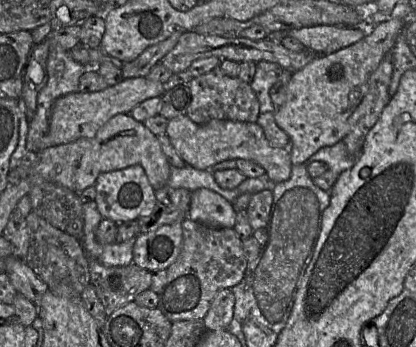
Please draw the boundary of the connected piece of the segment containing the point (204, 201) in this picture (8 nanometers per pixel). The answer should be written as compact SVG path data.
M207 188L191 192L188 218L213 228L233 228L236 221L233 204Z

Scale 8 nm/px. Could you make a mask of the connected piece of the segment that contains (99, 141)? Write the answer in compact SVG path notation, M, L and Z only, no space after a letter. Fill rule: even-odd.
M117 114L97 131L94 138L79 138L70 143L38 151L37 172L45 180L79 194L93 186L99 174L136 164L142 166L155 190L167 185L171 165L161 149L157 136L129 114Z

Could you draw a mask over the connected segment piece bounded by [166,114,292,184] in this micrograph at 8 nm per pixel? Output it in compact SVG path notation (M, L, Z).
M185 114L169 120L166 135L186 165L199 170L209 170L215 164L226 160L245 159L262 166L268 178L275 184L286 181L291 176L289 148L270 145L256 122L214 119L205 124L197 124Z

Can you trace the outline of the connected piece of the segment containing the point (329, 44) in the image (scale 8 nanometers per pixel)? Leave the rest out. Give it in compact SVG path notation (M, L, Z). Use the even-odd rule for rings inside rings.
M333 25L289 28L286 35L299 40L305 48L318 55L333 53L366 37L361 29Z

